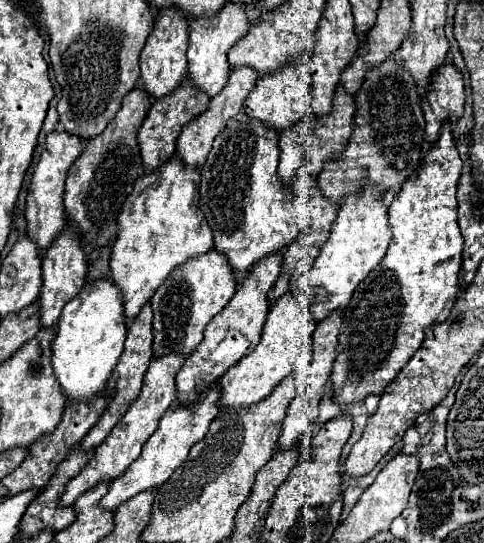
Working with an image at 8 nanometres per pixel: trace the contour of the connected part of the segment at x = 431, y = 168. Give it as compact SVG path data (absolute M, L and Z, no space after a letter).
M450 121L444 123L444 127L440 129L440 135L438 135L438 141L430 147L430 151L422 157L422 165L420 169L416 171L416 175L408 181L402 183L402 187L396 191L394 195L394 201L390 205L390 227L392 227L392 243L390 243L390 249L386 253L386 257L382 259L382 263L378 263L378 267L374 267L368 277L356 287L350 303L344 307L344 323L342 323L342 329L340 329L340 335L338 335L338 347L336 347L336 361L334 361L334 371L332 371L332 383L334 383L334 401L340 403L340 405L348 405L348 403L356 403L356 401L362 401L366 399L368 395L382 395L384 387L402 371L402 367L412 359L412 355L418 351L418 347L422 345L424 341L424 331L428 327L434 327L438 323L442 323L454 301L458 299L458 293L460 293L460 283L458 283L458 273L462 269L462 235L460 235L460 229L458 229L458 221L456 221L456 213L458 213L458 205L456 205L456 183L458 183L458 177L460 177L460 169L462 169L462 159L458 157L458 151L456 151L456 145L454 145L454 137L452 137L452 131L450 131Z

